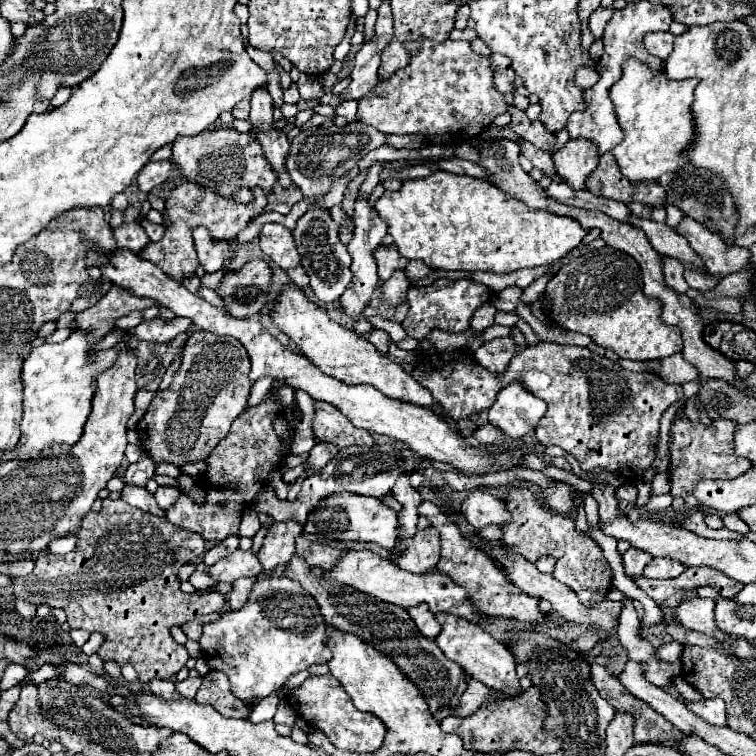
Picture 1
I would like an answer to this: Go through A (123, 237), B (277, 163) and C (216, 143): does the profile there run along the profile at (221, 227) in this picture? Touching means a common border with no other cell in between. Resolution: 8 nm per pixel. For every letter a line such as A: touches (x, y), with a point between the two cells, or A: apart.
A: touches (144, 247)
B: apart
C: touches (207, 188)

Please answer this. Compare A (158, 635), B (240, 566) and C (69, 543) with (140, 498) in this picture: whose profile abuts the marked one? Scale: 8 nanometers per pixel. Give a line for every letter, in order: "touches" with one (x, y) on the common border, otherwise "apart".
A: touches (141, 509)
B: apart
C: apart

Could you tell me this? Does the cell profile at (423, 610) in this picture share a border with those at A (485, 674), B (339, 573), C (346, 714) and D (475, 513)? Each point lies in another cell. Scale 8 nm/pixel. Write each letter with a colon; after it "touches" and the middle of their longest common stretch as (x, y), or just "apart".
A: touches (439, 625)
B: touches (423, 602)
C: apart
D: apart

